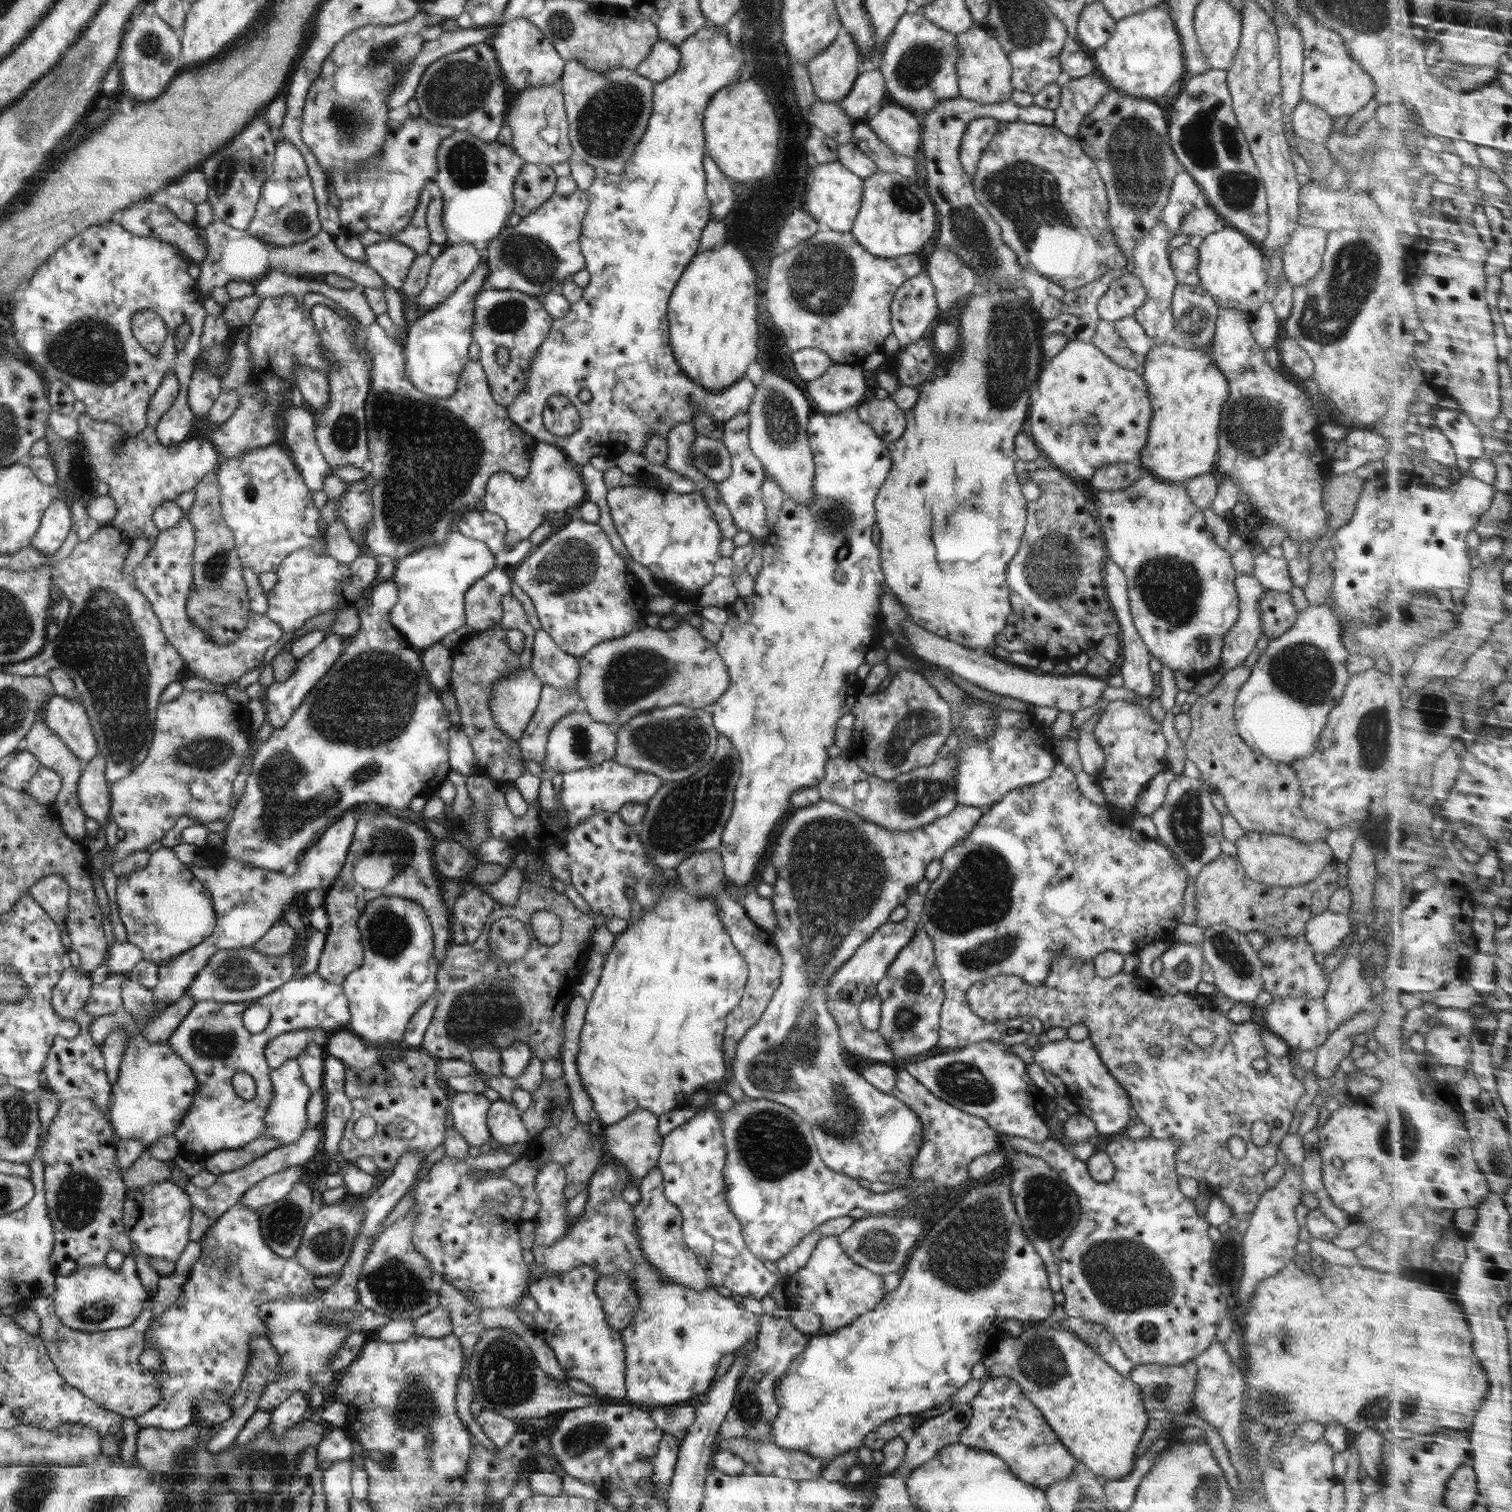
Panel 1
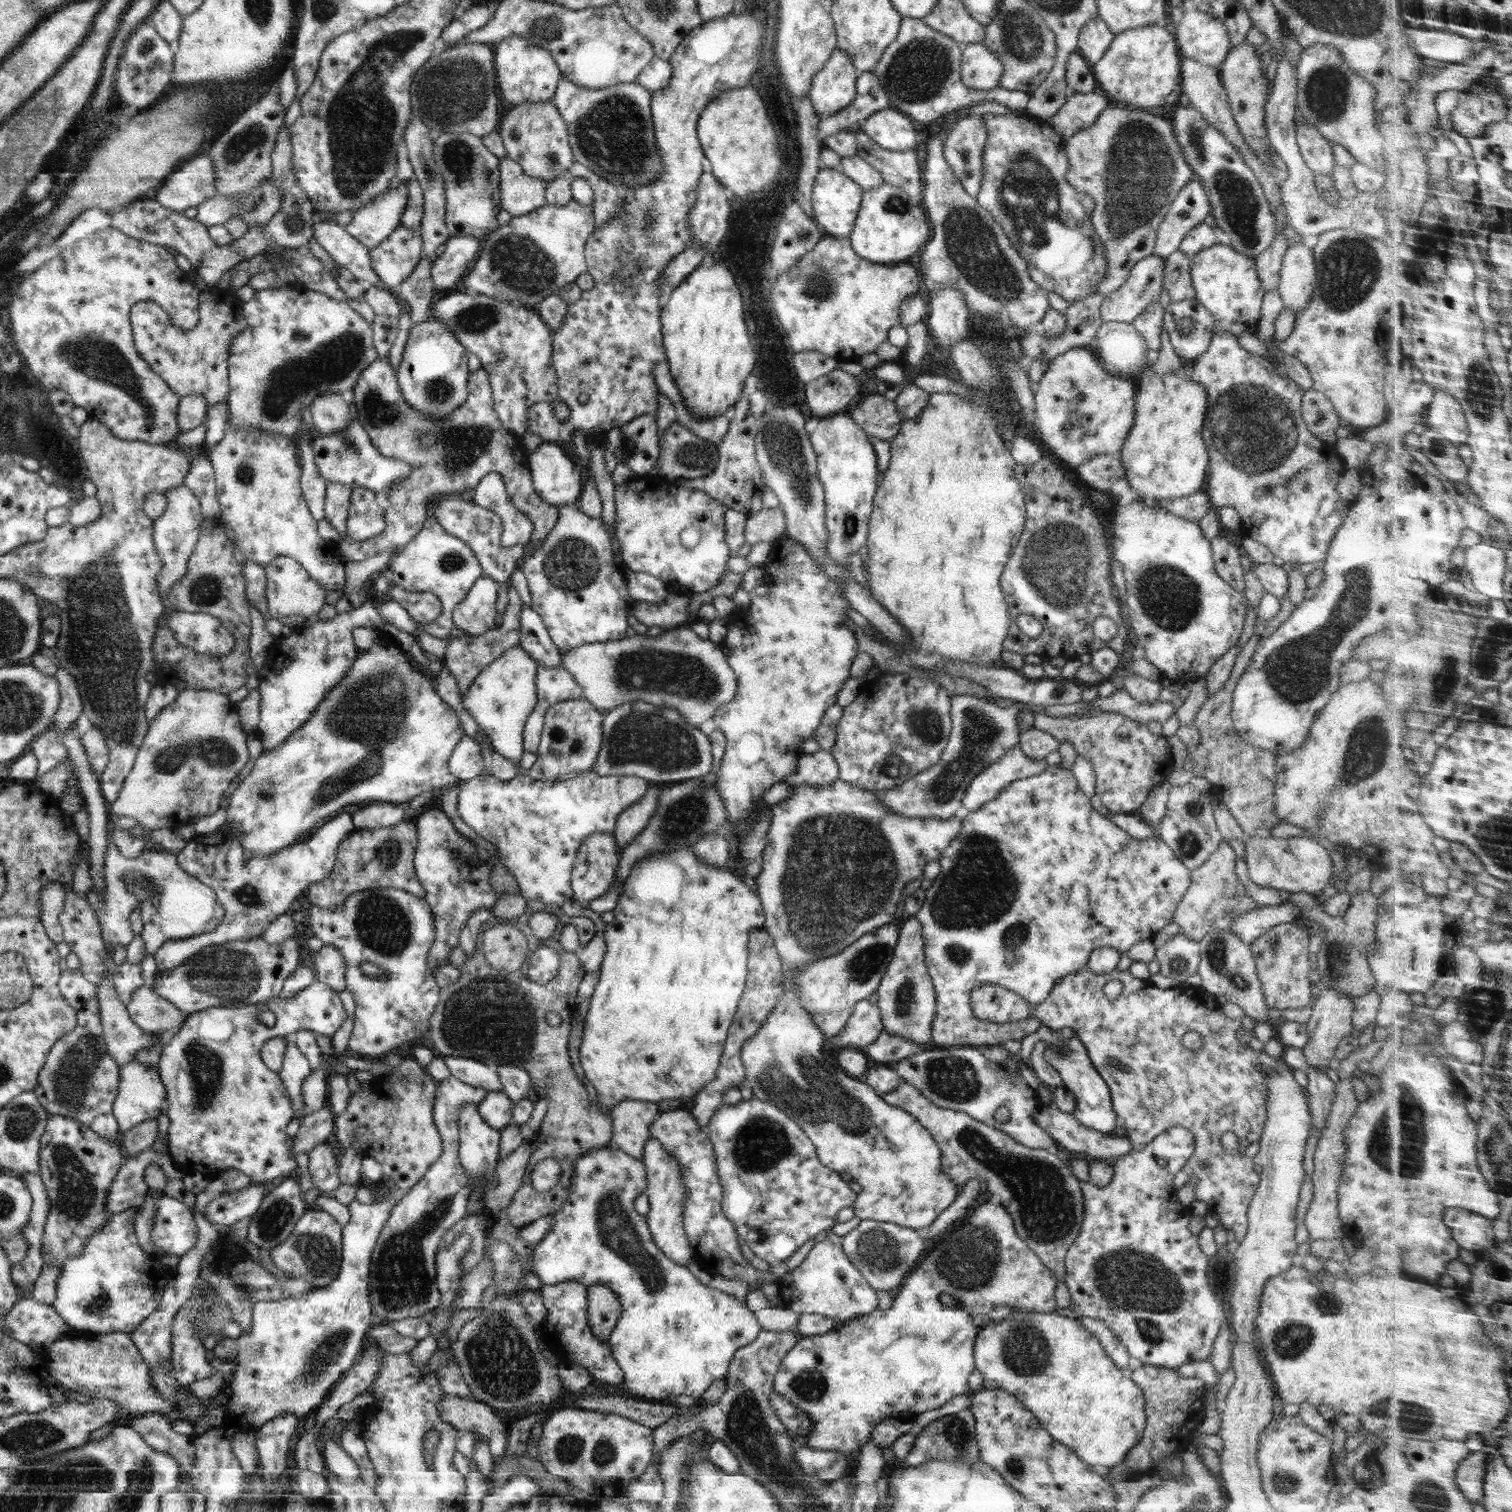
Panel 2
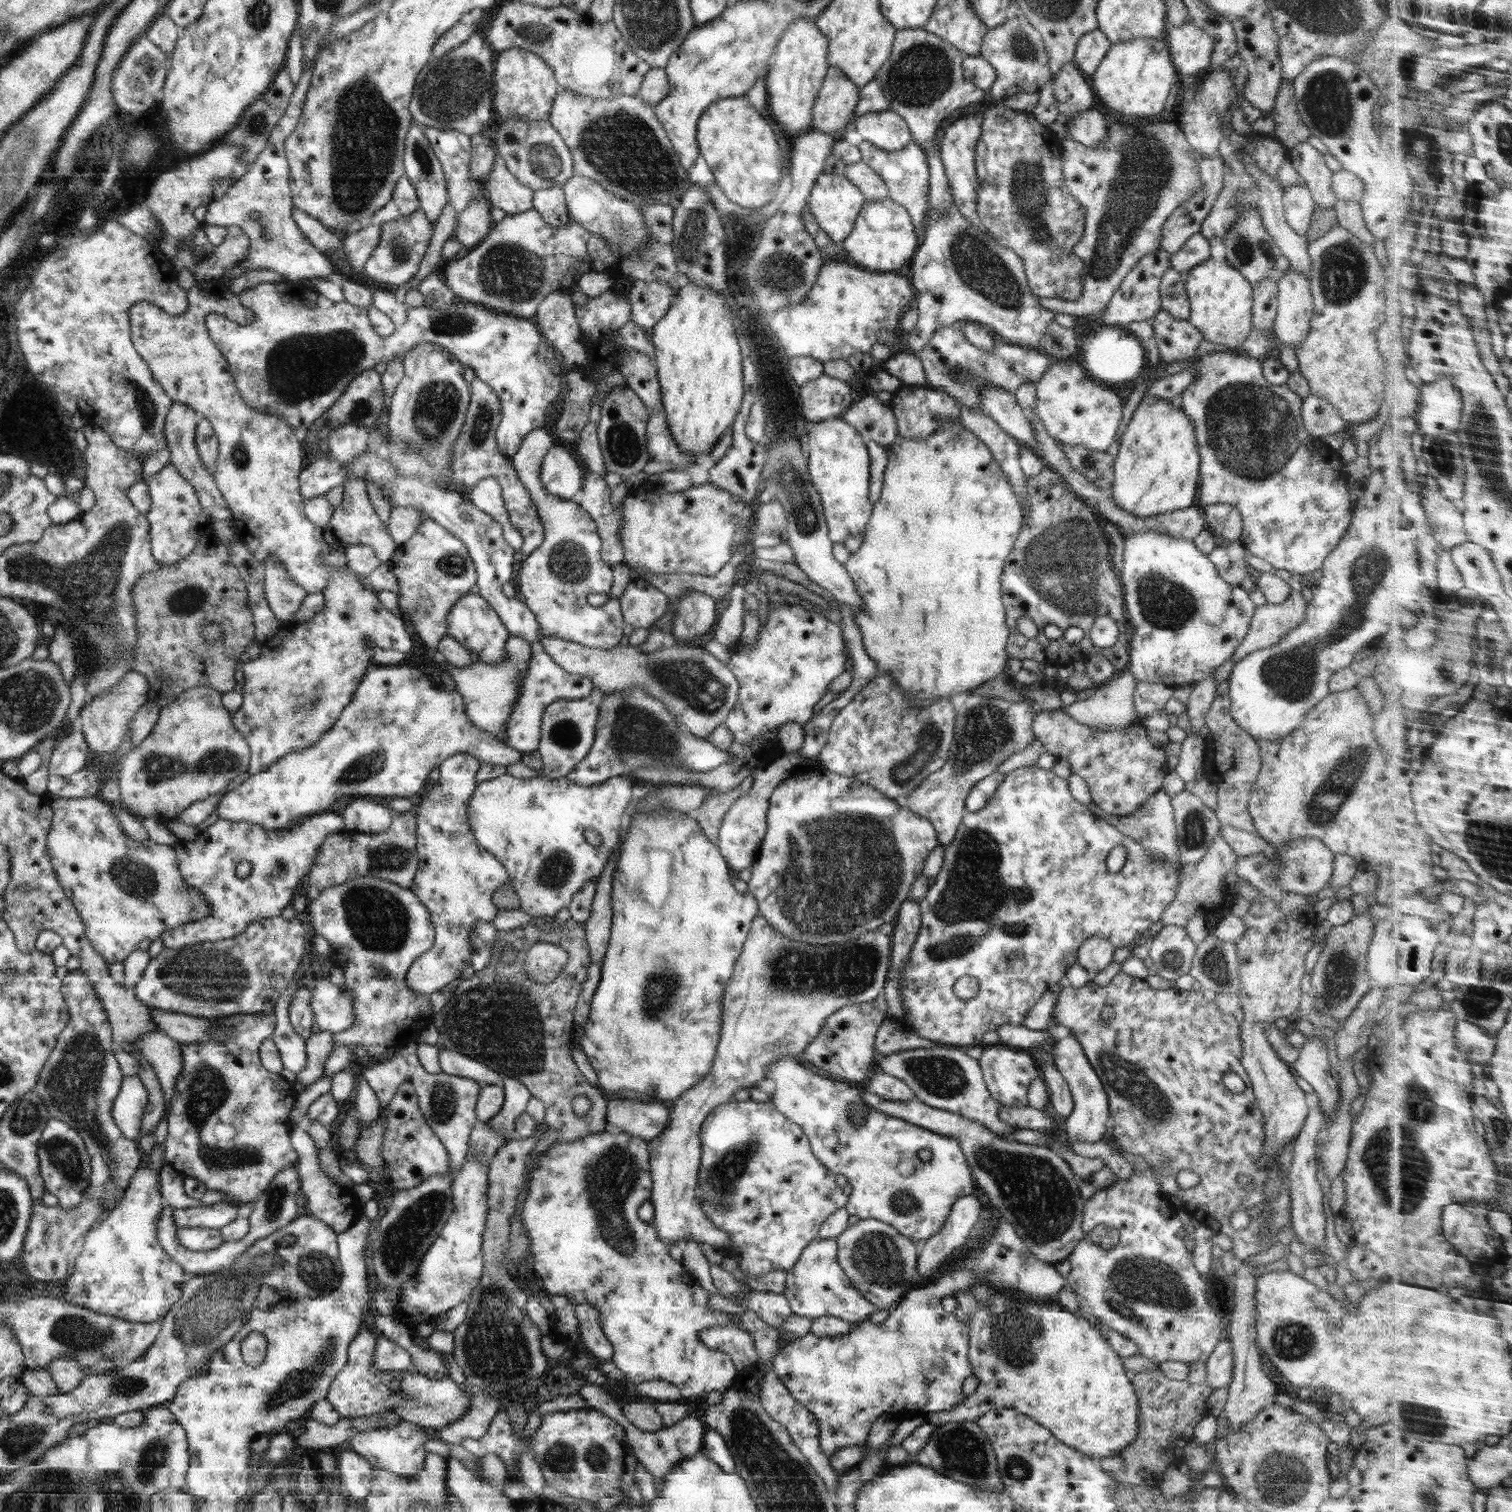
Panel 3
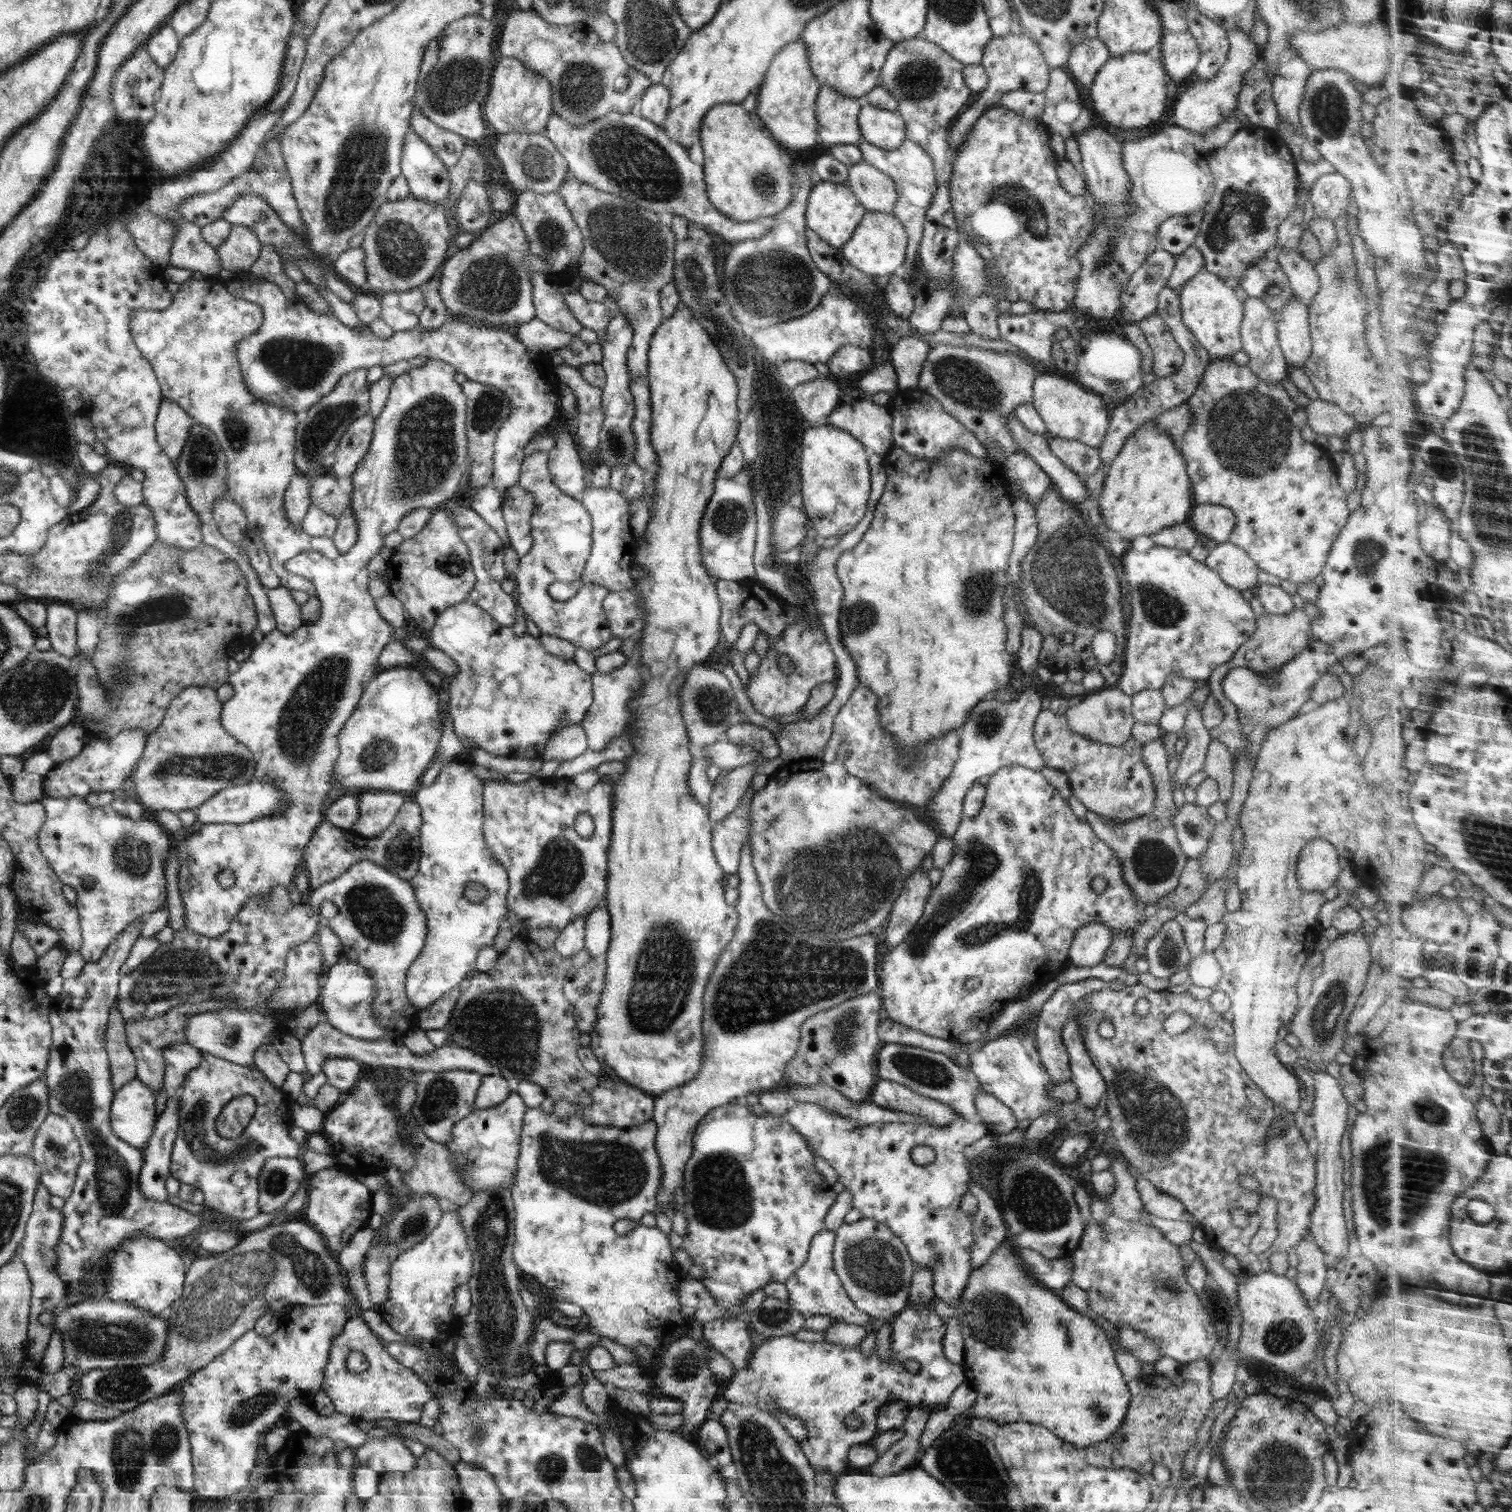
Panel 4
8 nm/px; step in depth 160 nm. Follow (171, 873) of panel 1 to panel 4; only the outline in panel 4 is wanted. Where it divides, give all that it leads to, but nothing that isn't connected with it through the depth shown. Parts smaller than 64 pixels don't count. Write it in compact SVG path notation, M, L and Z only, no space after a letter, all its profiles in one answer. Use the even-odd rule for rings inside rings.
M44 795L40 804L46 811L46 822L38 833L37 843L60 882L76 890L82 944L79 953L85 963L96 962L104 956L108 945L134 923L143 922L143 916L160 907L167 908L164 867L170 856L171 840L163 828L147 819L130 820L113 810L111 805L92 808L85 797L72 796L57 799Z

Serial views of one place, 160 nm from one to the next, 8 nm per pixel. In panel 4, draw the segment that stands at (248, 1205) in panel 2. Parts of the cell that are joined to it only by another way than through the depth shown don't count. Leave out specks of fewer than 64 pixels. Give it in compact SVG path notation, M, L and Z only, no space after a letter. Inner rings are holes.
M142 921L125 928L104 951L104 956L96 962L88 962L82 972L73 979L64 979L61 993L53 998L49 1010L51 1024L50 1054L44 1080L48 1087L49 1110L64 1117L73 1128L81 1148L82 1162L77 1172L71 1196L61 1208L64 1217L64 1228L60 1234L60 1242L55 1246L57 1276L67 1284L77 1283L80 1278L97 1272L106 1262L104 1258L111 1254L111 1250L138 1233L145 1233L160 1240L176 1240L185 1237L198 1229L204 1220L202 1213L188 1213L188 1211L173 1206L170 1202L152 1202L146 1200L138 1188L138 1177L144 1163L143 1151L134 1148L120 1140L110 1126L111 1104L116 1089L113 1088L110 1063L106 1044L106 1031L111 1008L115 1004L121 977L120 969L138 937L141 936Z

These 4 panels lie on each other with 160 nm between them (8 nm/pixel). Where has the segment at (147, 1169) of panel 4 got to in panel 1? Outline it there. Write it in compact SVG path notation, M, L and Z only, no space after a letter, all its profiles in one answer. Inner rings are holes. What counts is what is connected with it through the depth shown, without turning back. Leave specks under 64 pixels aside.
M128 1253L118 1269L111 1269L106 1264L92 1265L77 1268L68 1276L57 1276L55 1278L56 1291L52 1294L52 1302L55 1307L56 1316L60 1322L68 1328L81 1330L81 1332L111 1331L115 1328L126 1328L130 1326L143 1311L142 1305L150 1300L144 1284L138 1276L137 1268L133 1262L132 1253Z

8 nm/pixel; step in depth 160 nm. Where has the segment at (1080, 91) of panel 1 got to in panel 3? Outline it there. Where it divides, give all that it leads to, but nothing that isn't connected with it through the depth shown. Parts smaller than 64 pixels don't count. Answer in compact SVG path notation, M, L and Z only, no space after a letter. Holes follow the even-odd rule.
M1094 107L1090 110L1083 110L1073 120L1065 123L1068 136L1072 140L1092 148L1107 137L1109 126L1104 120L1106 120L1104 114Z

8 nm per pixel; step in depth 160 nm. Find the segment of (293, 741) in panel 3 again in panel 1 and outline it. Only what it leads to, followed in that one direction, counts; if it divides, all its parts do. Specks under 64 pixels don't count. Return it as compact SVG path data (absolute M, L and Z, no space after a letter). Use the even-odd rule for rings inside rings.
M330 632L313 650L308 654L296 659L295 671L290 678L284 682L275 681L269 688L264 690L264 710L265 715L268 717L268 722L274 728L282 728L290 719L298 707L302 705L302 700L306 698L308 692L316 687L318 681L326 675L332 668L332 665L342 656L343 648L348 639L340 635L338 632Z

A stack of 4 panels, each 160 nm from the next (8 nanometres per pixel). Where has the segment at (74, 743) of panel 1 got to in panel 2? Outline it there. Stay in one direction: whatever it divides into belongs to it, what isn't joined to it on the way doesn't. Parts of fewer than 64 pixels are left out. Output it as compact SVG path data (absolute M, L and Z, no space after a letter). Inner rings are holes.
M57 664L55 674L60 690L60 705L58 705L52 727L64 733L77 727L76 722L79 720L83 707L76 681L71 678L70 673Z

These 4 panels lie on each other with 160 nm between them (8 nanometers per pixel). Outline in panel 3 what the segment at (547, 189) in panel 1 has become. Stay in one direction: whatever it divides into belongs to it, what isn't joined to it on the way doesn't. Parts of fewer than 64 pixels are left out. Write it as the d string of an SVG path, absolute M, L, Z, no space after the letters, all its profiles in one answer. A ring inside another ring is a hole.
M498 154L484 179L483 192L491 207L496 206L507 214L520 214L534 208L534 190L522 184Z

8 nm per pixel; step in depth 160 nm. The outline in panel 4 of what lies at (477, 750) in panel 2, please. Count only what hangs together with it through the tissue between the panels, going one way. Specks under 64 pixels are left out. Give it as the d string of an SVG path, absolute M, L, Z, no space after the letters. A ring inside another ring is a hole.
M469 755L443 765L434 784L421 786L416 802L421 808L420 860L416 874L409 880L416 900L427 916L424 946L405 980L406 996L412 1006L424 1011L444 994L464 985L468 974L474 972L476 957L483 946L493 946L500 927L507 918L508 871L500 864L485 843L482 812L484 812L483 780L471 772Z

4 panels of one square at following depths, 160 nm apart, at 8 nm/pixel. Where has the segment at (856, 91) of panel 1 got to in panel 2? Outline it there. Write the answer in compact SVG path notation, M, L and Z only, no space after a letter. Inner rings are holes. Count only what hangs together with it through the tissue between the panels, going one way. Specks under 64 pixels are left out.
M863 72L857 78L857 93L854 100L839 110L836 114L820 119L817 128L817 138L821 146L827 136L836 132L858 132L863 122L875 112L890 106L889 98L878 86L878 78L873 72Z

